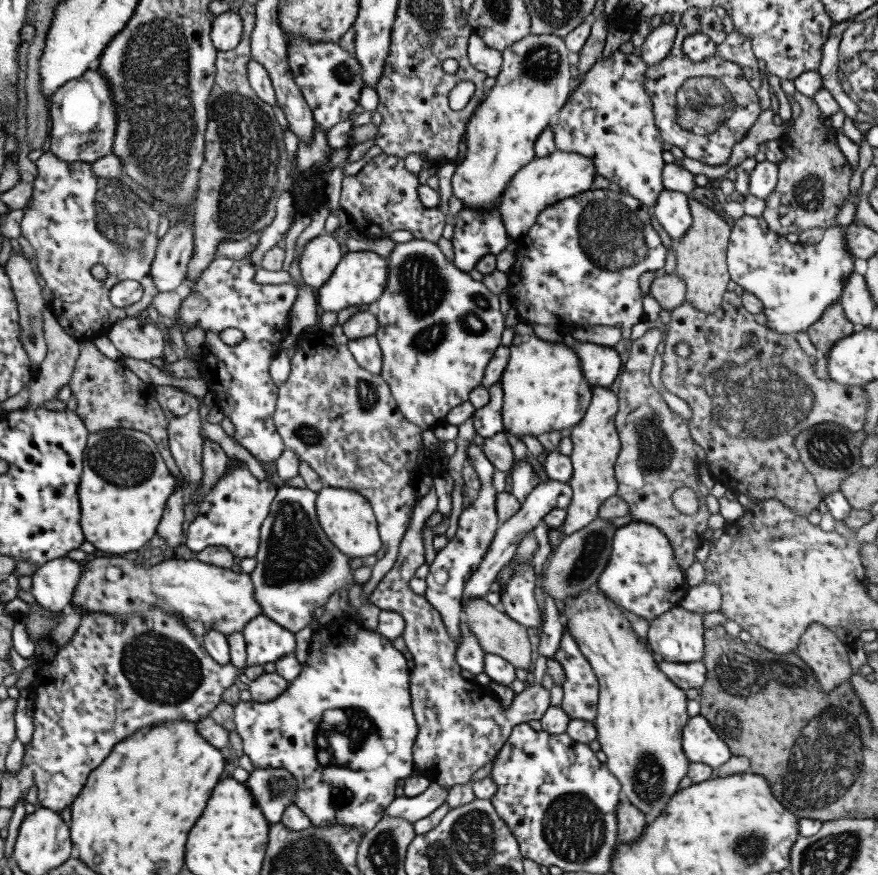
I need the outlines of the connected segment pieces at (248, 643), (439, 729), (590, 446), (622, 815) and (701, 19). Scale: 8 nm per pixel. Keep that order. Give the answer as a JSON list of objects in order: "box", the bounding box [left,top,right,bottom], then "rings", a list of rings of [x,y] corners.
[{"box":[241,615,295,667],"rings":[[[262,615],[249,620],[241,634],[245,642],[245,667],[274,663],[295,650],[293,632],[288,632]]]},{"box":[369,485,550,790],"rings":[[[431,485],[428,492],[414,503],[408,527],[398,544],[393,566],[370,592],[369,602],[379,611],[393,611],[401,615],[405,623],[401,638],[414,664],[409,674],[409,692],[410,705],[418,730],[411,748],[412,761],[416,768],[415,775],[425,777],[430,782],[435,782],[448,790],[451,786],[469,783],[472,778],[486,773],[488,765],[494,760],[501,746],[505,744],[505,740],[509,738],[513,726],[522,722],[527,723],[529,720],[538,720],[550,705],[548,691],[540,684],[528,682],[523,691],[513,695],[510,705],[502,709],[493,697],[493,691],[488,691],[486,686],[461,678],[459,673],[462,670],[455,662],[456,646],[453,640],[449,640],[449,634],[441,622],[440,615],[437,614],[437,610],[429,606],[429,602],[423,595],[414,594],[409,588],[409,581],[413,578],[415,569],[424,563],[424,547],[421,542],[423,522],[435,511],[436,504],[435,489]]]},{"box":[562,386,620,535],"rings":[[[591,386],[590,403],[581,420],[573,425],[569,438],[572,449],[568,455],[572,464],[572,473],[568,485],[572,490],[570,503],[566,506],[566,515],[562,522],[562,534],[568,535],[593,519],[602,502],[615,495],[617,481],[614,477],[614,464],[620,449],[617,431],[614,427],[614,417],[618,410],[616,394],[608,387]]]},{"box":[616,796,645,842],"rings":[[[621,796],[616,810],[616,840],[618,842],[633,842],[645,830],[645,816],[628,800]]]},{"box":[642,7,761,166],"rings":[[[689,7],[681,13],[668,56],[646,67],[642,85],[650,98],[661,140],[679,148],[687,158],[708,166],[723,166],[734,146],[753,126],[761,104],[756,90],[734,62],[715,54],[701,62],[693,62],[683,54],[683,39],[696,32],[708,36],[714,45],[719,45],[726,37],[714,9]]]}]

